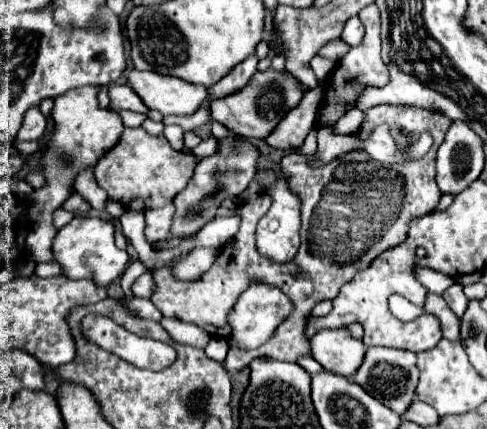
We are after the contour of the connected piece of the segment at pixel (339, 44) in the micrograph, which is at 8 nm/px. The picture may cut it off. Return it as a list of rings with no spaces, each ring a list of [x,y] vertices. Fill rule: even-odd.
[[[335,39],[335,41],[327,43],[325,47],[321,47],[321,49],[319,49],[319,55],[321,55],[321,57],[325,57],[325,59],[335,61],[335,59],[341,59],[349,49],[351,49],[351,47],[349,47],[349,45],[345,45],[341,39]]]

